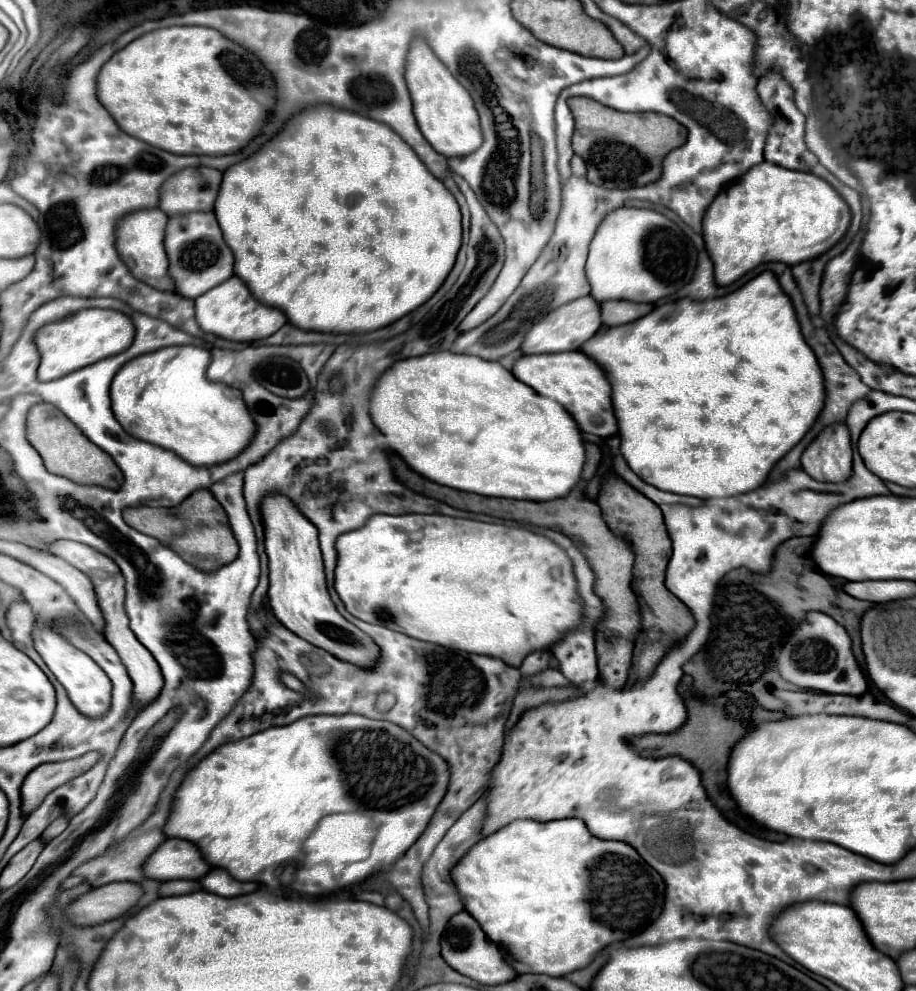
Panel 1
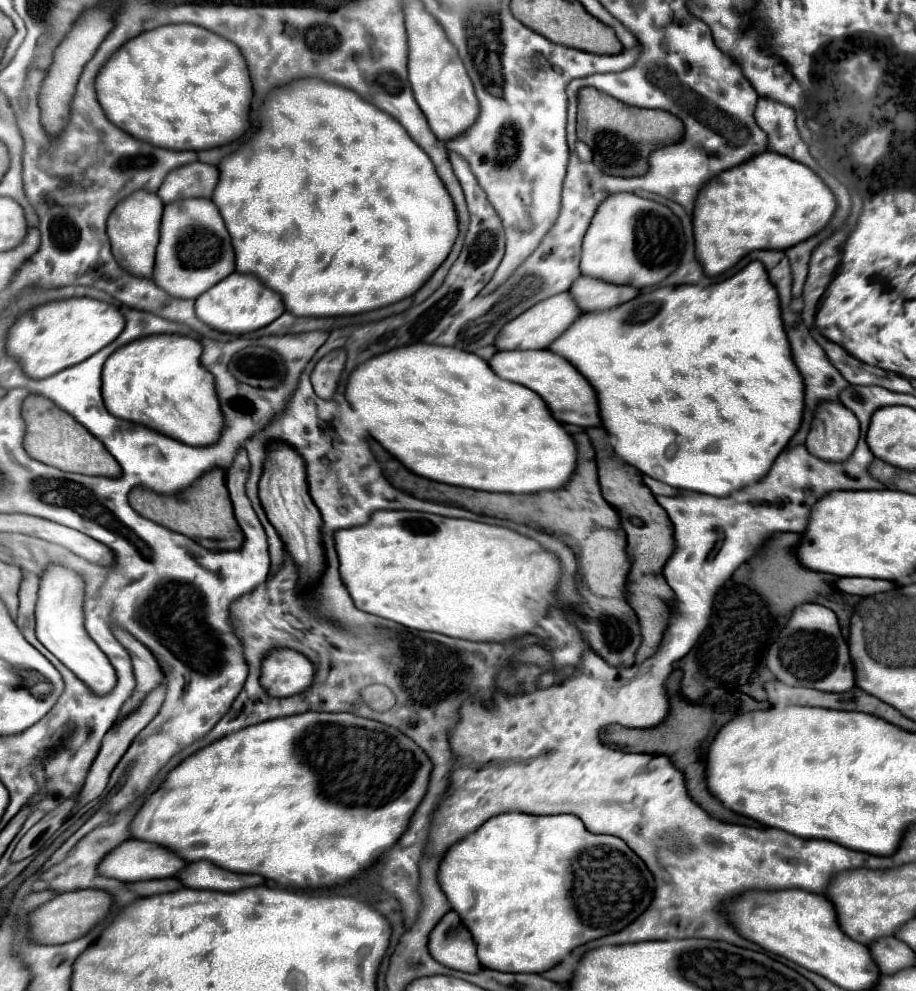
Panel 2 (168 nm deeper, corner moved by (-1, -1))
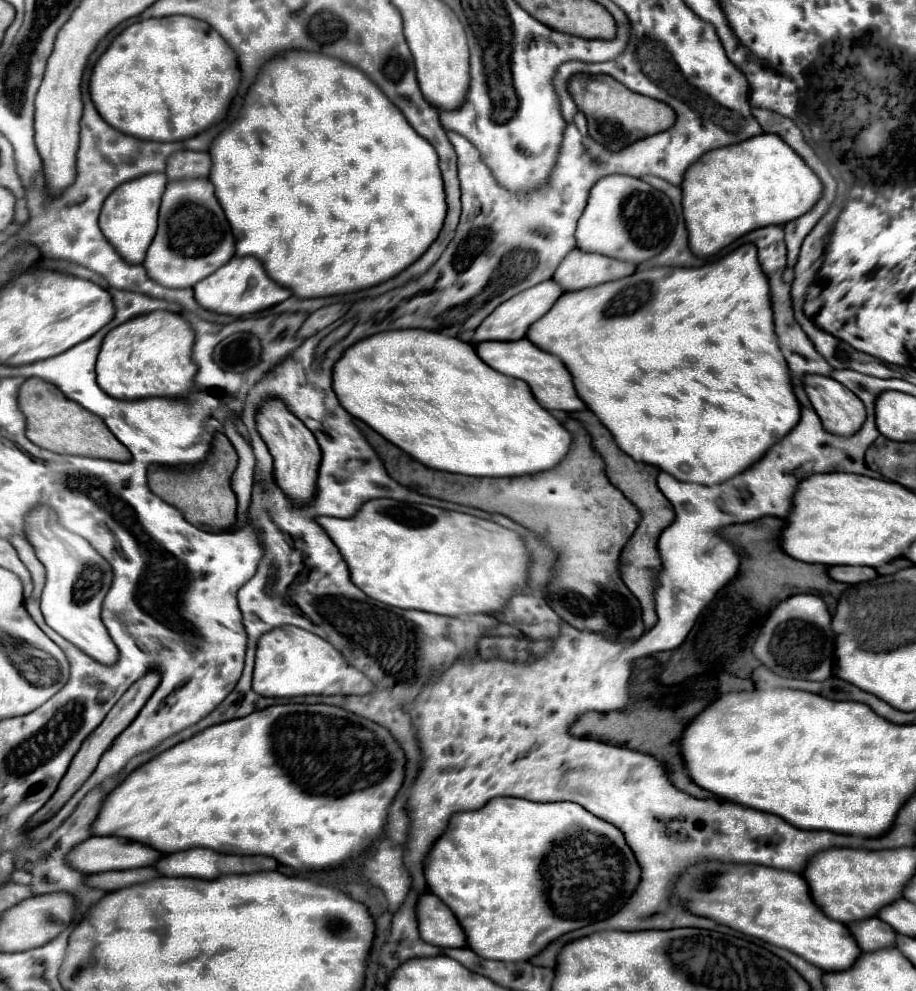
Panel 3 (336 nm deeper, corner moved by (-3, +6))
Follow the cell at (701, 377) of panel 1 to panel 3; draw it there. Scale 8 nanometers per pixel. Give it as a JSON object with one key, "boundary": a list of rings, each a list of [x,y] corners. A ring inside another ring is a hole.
{"boundary":[[[750,243],[740,245],[736,251],[704,267],[694,267],[694,269],[658,267],[658,269],[646,269],[646,271],[638,269],[634,275],[614,283],[604,283],[598,287],[564,293],[562,299],[558,299],[558,303],[554,303],[554,307],[542,319],[538,319],[534,327],[530,327],[526,337],[540,349],[562,359],[562,363],[570,369],[574,377],[574,385],[580,399],[588,405],[590,411],[594,411],[594,415],[602,421],[602,425],[614,435],[618,447],[626,455],[630,455],[634,461],[656,465],[662,471],[674,475],[678,481],[718,485],[740,475],[742,471],[752,467],[758,459],[762,459],[762,455],[770,447],[774,447],[782,437],[786,437],[800,419],[800,405],[792,389],[786,361],[782,359],[782,351],[778,351],[778,341],[774,335],[774,317],[772,317],[768,279],[760,271],[758,251]]]}

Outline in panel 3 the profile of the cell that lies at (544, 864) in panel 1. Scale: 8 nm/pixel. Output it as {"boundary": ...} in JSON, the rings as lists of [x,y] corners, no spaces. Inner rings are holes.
{"boundary":[[[500,797],[486,807],[458,813],[426,857],[426,883],[462,923],[468,947],[484,959],[530,961],[554,939],[612,917],[640,883],[640,865],[622,831],[582,809],[578,803],[534,803]]]}

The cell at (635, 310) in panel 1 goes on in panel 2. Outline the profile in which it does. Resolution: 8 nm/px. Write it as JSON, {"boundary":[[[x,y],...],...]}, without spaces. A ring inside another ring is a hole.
{"boundary":[[[584,274],[572,282],[568,292],[580,310],[586,312],[618,306],[620,302],[628,302],[638,294],[634,286],[612,286],[608,282],[600,282],[600,278],[588,278]]]}

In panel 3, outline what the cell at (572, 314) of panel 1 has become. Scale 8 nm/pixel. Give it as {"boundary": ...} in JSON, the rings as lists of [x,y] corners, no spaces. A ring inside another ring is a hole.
{"boundary":[[[546,281],[546,283],[538,283],[538,287],[530,287],[518,295],[514,295],[514,299],[508,299],[506,303],[502,303],[490,317],[486,317],[482,321],[482,325],[474,333],[474,343],[524,339],[528,329],[532,327],[532,323],[536,323],[542,315],[546,315],[546,311],[550,311],[550,307],[558,301],[558,297],[562,293],[564,293],[564,289],[558,287],[556,281]]]}

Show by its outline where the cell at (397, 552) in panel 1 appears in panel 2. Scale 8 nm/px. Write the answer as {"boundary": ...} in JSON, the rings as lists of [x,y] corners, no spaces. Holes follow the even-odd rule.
{"boundary":[[[376,510],[366,524],[338,530],[334,542],[340,558],[342,582],[360,610],[408,628],[440,632],[474,642],[504,642],[530,634],[538,626],[538,620],[548,614],[560,578],[558,558],[536,540],[510,528],[444,518],[428,512]]]}

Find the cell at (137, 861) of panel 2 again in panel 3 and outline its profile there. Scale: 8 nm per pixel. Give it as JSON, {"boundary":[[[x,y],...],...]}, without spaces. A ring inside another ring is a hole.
{"boundary":[[[92,837],[72,849],[68,861],[74,869],[94,875],[104,871],[124,871],[136,867],[150,867],[162,855],[144,843],[120,837]]]}

